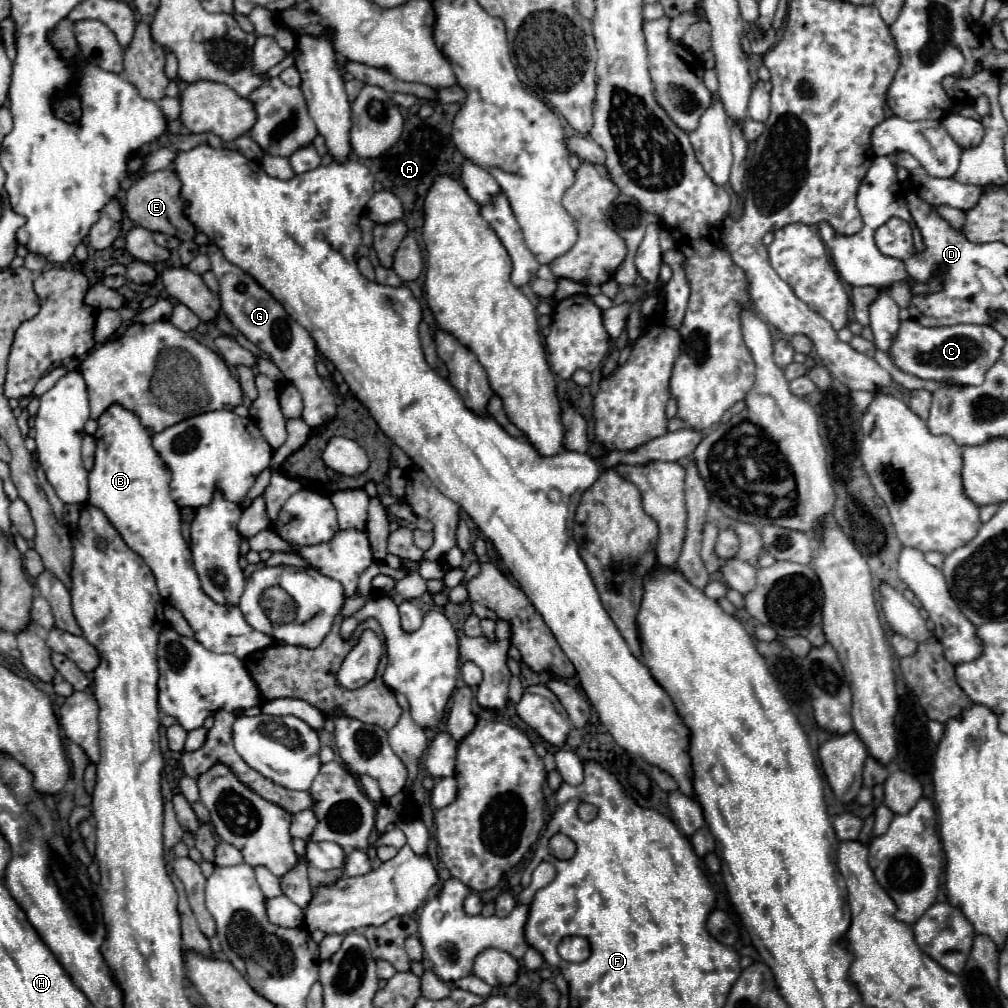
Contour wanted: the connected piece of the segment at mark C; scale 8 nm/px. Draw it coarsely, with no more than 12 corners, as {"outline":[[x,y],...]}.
{"outline":[[904,320],[888,350],[902,372],[984,382],[1004,338],[992,326]]}

